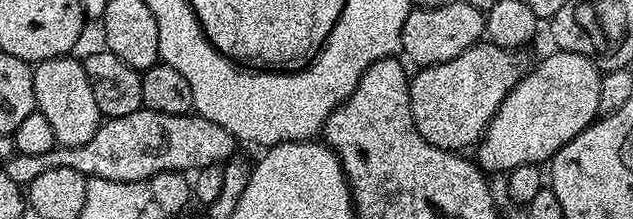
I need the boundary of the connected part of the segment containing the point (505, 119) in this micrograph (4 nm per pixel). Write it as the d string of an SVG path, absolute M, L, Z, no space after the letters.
M568 50L554 52L539 67L528 69L527 75L505 96L501 108L487 125L487 131L477 143L477 162L484 171L506 172L518 166L539 166L546 163L573 136L600 117L601 71L588 58Z

